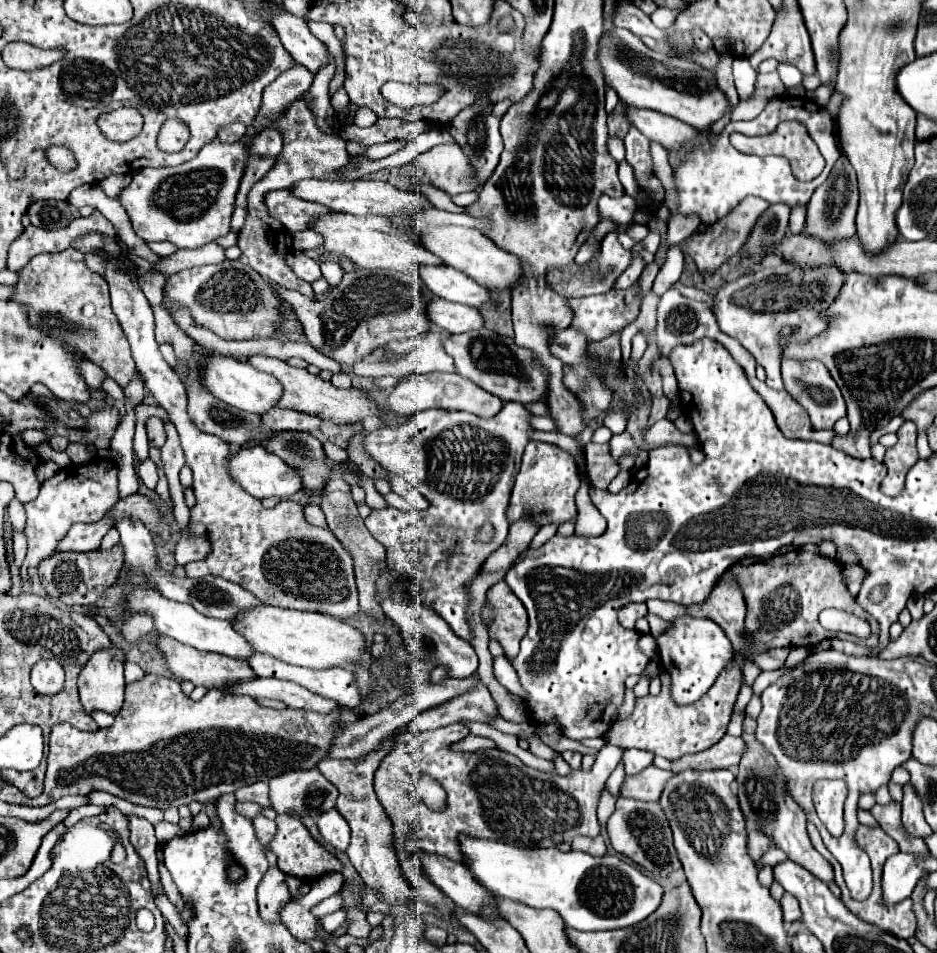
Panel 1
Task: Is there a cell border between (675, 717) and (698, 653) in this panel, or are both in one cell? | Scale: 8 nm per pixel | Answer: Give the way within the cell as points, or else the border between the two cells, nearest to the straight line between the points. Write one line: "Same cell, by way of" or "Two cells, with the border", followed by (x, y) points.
Two cells, with the border (664, 669), (670, 674), (670, 695), (678, 707), (685, 707), (700, 700), (709, 691), (709, 688), (713, 687), (713, 684), (720, 675)

